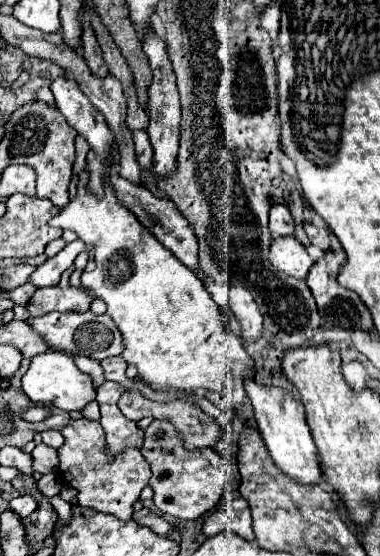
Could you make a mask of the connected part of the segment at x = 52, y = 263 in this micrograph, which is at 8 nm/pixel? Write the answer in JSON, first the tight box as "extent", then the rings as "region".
{"extent":[29,240,85,288],"region":[[[75,240],[71,244],[67,244],[57,256],[47,258],[45,264],[37,266],[37,270],[29,276],[29,282],[35,288],[45,288],[45,286],[57,286],[61,280],[61,274],[73,264],[73,260],[77,258],[79,252],[85,250],[85,242],[83,240]]]}

